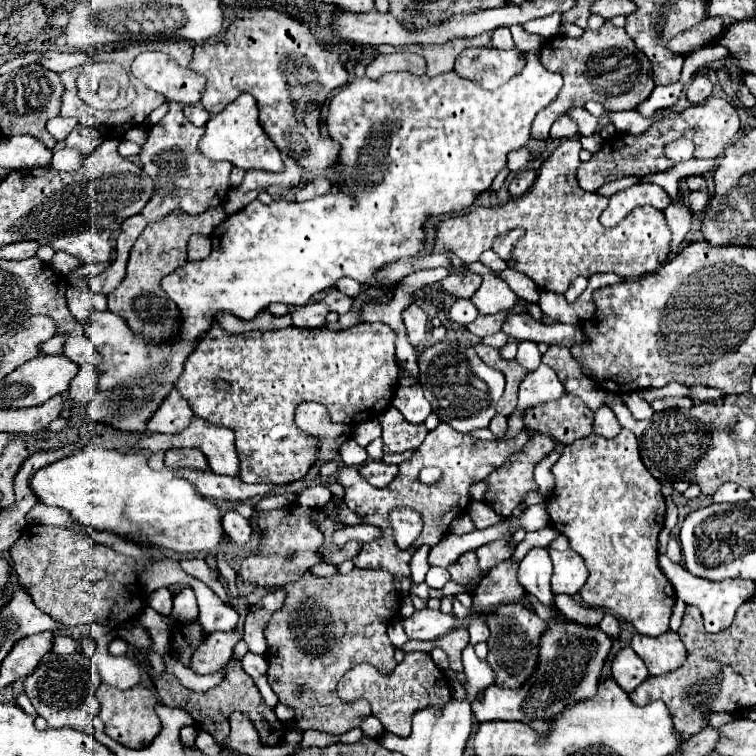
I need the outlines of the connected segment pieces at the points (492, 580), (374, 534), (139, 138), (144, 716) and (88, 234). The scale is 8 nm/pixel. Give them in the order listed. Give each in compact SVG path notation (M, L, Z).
M512 560L498 564L486 578L480 580L478 588L474 590L474 608L476 610L492 610L504 602L524 598L524 588L516 580L518 566Z
M358 524L358 526L346 526L344 530L338 530L334 532L334 540L340 544L340 542L348 542L352 538L358 538L362 542L370 542L374 538L380 538L382 530L376 528L376 526L368 526L368 524Z
M140 124L138 128L128 130L128 132L124 134L124 140L130 140L130 142L134 142L134 144L142 146L142 144L148 140L148 128L146 128L144 124Z
M102 684L96 690L96 698L100 702L100 718L106 724L104 732L112 740L116 740L118 744L122 744L126 748L142 748L142 746L150 744L154 740L154 736L162 728L158 716L154 714L154 704L158 702L156 694L152 690L140 686L140 684L134 686L134 688L130 688L130 690L120 690L120 688Z
M82 230L78 234L62 236L50 242L50 248L56 252L68 252L76 256L82 264L96 264L96 262L108 262L110 260L110 242L102 240L92 230Z

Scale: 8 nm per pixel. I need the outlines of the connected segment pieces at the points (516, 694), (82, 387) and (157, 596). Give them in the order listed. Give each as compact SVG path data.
M564 618L548 622L548 630L544 632L540 644L540 662L528 684L524 684L520 690L510 690L502 686L486 688L484 702L472 702L474 718L478 722L518 720L534 726L534 730L538 732L546 732L548 722L554 714L562 712L566 706L594 696L600 680L600 670L610 646L612 640L602 634L600 628L578 626Z
M82 364L76 378L72 380L72 384L68 388L70 400L74 400L78 404L88 404L96 394L96 382L98 382L98 376L96 376L94 366Z
M158 588L150 594L154 598L154 610L160 612L162 616L170 616L172 612L172 592L168 588Z

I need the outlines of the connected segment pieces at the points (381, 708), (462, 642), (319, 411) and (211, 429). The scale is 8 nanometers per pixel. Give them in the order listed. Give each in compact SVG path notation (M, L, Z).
M408 652L402 664L388 676L380 674L372 664L358 664L342 676L338 684L338 696L342 700L358 700L366 698L372 706L372 714L384 724L384 728L396 736L410 734L410 722L414 712L430 708L430 706L444 706L452 700L448 678L442 670L436 668L428 652Z
M458 626L454 628L452 632L440 636L438 640L434 640L436 646L440 646L446 654L448 654L448 660L450 660L450 668L454 672L462 672L462 662L460 662L460 654L462 650L468 646L468 630Z
M302 402L296 408L296 426L318 440L320 462L332 460L338 454L340 446L352 436L352 428L348 424L334 424L328 416L326 406L318 402Z
M198 416L192 418L190 426L186 430L182 430L180 434L150 434L150 436L142 436L140 438L140 446L150 450L150 452L166 452L172 448L198 448L204 452L204 456L208 458L208 464L212 468L212 472L216 474L226 474L226 476L238 476L238 454L234 448L234 432L226 426L218 426L218 424L210 424Z

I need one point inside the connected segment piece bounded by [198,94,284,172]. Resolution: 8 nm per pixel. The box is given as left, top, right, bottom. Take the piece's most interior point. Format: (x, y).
(235, 134)

